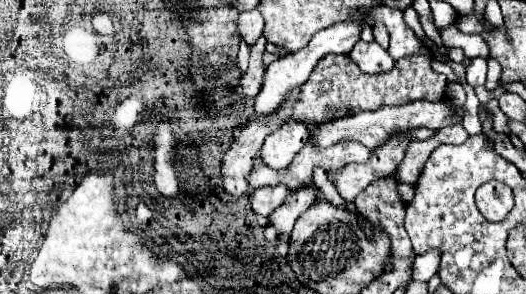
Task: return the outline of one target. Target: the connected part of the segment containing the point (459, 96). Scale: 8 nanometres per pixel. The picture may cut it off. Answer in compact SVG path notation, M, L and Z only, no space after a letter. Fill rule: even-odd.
M449 83L447 85L447 97L451 99L451 103L461 107L465 103L465 89L459 83Z

